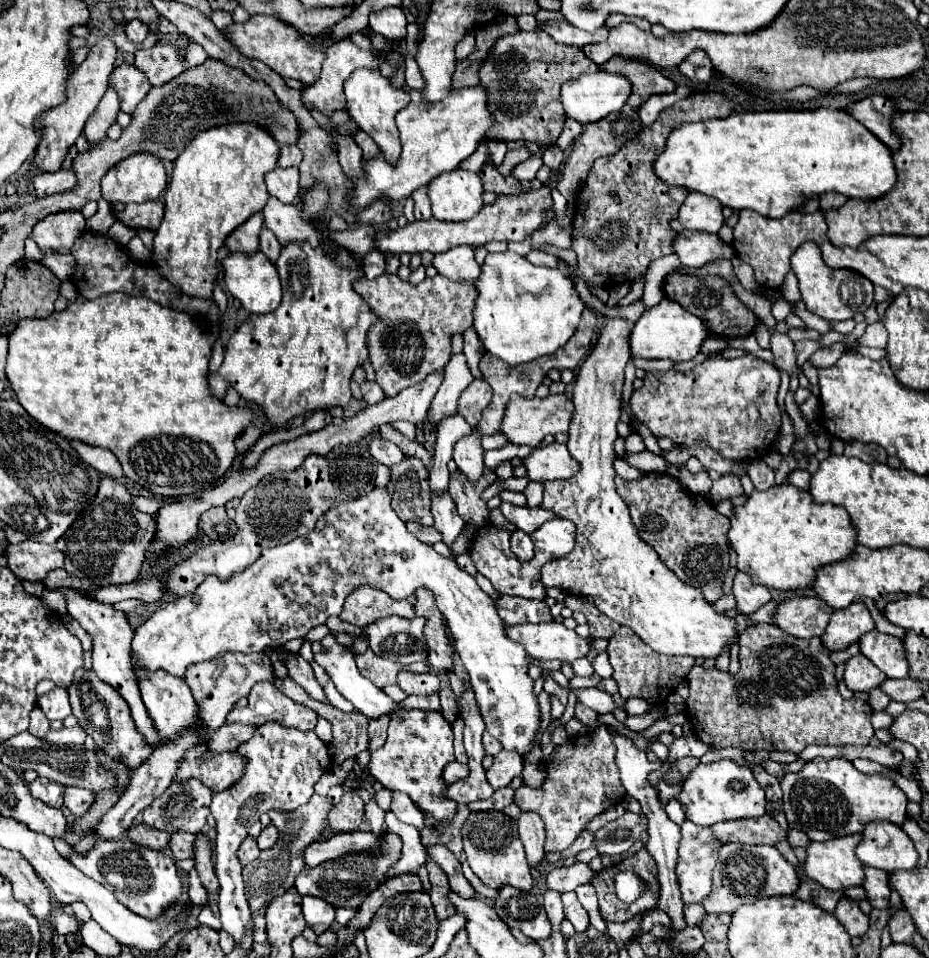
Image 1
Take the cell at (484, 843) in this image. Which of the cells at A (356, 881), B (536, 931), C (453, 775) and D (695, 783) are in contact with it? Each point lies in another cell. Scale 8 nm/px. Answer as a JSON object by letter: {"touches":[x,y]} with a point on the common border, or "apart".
{"A":"apart","B":{"touches":[515,888]},"C":"apart","D":"apart"}

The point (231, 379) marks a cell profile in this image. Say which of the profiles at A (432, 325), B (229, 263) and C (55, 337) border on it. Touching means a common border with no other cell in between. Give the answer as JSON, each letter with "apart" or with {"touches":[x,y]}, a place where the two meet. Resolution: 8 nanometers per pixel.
{"A":{"touches":[370,311]},"B":{"touches":[281,295]},"C":{"touches":[211,389]}}

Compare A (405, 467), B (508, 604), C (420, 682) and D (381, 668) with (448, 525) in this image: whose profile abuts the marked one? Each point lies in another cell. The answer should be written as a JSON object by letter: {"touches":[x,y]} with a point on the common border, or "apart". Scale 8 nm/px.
{"A":{"touches":[430,510]},"B":"apart","C":"apart","D":"apart"}

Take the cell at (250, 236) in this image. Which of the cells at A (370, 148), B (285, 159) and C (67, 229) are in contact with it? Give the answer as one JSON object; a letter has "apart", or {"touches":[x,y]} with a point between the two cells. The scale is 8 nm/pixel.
{"A":"apart","B":"apart","C":"apart"}

